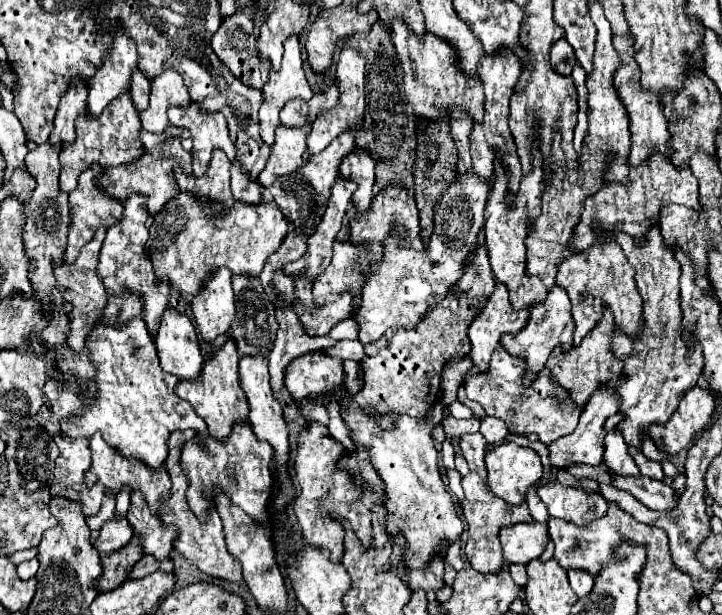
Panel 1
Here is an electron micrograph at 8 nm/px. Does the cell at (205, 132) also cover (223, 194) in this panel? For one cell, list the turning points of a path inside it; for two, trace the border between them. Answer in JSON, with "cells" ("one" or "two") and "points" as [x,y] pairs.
{"cells":"two","points":[[195,176],[203,177],[203,174],[207,173],[207,166],[210,164],[213,150],[223,150],[223,152],[229,157],[229,160],[231,161]]}

